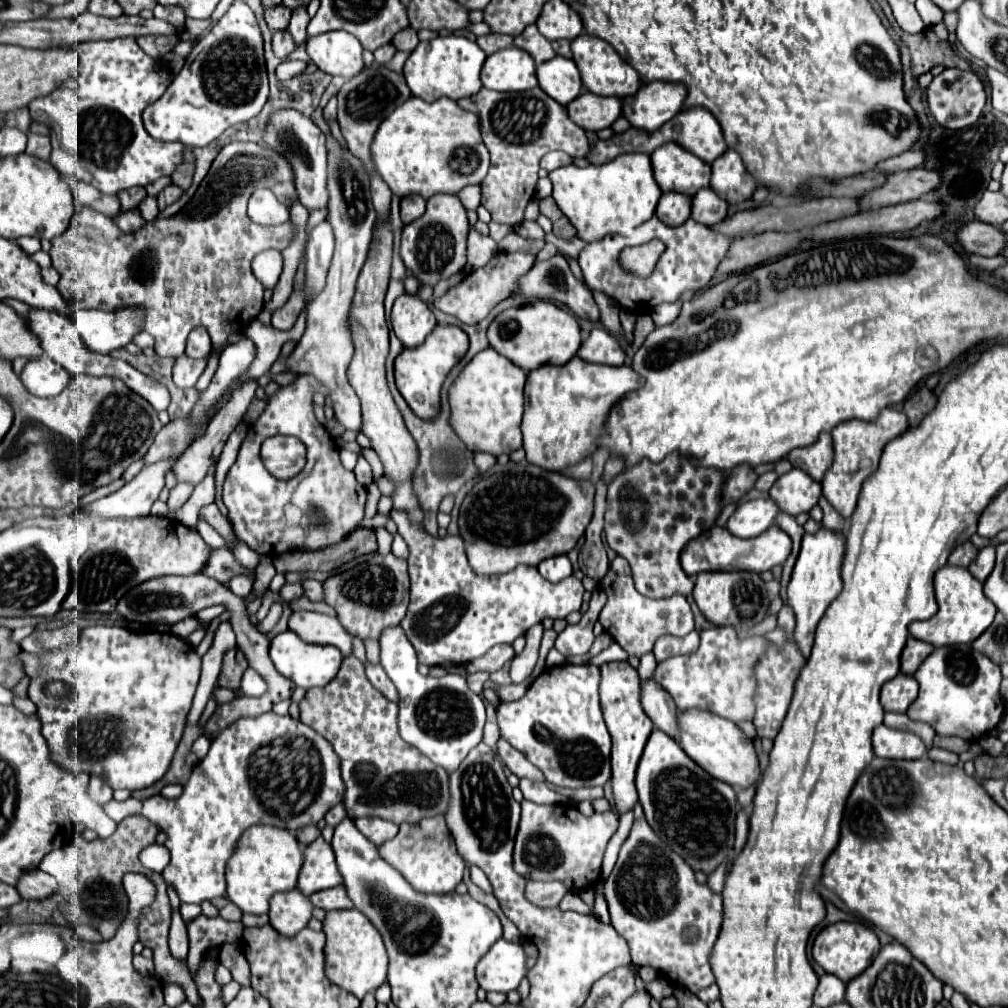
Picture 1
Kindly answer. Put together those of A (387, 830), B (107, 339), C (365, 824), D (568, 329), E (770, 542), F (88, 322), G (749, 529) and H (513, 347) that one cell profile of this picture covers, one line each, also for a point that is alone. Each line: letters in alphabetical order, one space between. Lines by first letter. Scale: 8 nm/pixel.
A C
B F
D H
E
G

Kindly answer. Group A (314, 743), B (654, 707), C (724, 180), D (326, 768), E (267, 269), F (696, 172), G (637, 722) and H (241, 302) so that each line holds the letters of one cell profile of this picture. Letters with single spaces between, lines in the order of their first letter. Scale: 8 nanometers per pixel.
A D
B
C
E
F
G
H

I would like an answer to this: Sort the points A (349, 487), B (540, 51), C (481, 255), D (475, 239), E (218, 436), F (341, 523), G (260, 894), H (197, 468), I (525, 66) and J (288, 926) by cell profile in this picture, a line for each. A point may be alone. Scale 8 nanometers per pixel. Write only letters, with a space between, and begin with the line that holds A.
A F
B
C D
E H
G
I
J

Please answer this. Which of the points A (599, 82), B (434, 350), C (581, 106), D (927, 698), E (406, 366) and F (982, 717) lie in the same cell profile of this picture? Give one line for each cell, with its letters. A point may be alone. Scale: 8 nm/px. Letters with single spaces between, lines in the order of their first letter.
A
B E
C
D F

